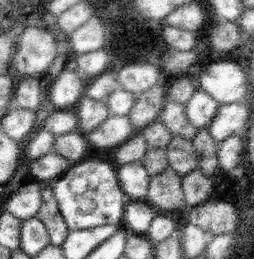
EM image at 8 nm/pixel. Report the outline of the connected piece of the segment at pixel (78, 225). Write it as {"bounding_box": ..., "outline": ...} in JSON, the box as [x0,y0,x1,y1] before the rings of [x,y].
{"bounding_box":[52,159,133,230],"outline":[[[85,159],[75,167],[70,167],[53,184],[52,190],[59,211],[70,230],[108,225],[122,226],[125,207],[133,201],[120,186],[116,165],[109,165],[107,161],[99,159]]]}

